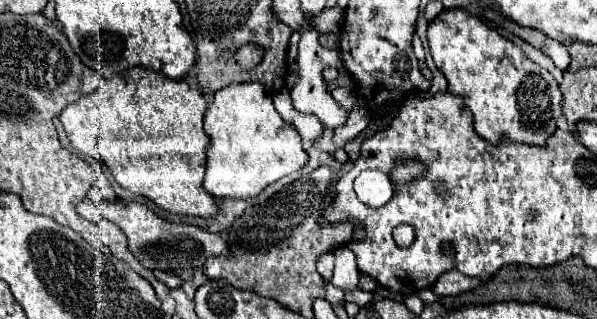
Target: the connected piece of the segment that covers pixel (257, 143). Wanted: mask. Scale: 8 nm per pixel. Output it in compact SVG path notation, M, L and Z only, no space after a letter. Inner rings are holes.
M245 81L219 89L207 105L203 127L211 137L203 187L217 199L255 197L267 185L301 169L307 161L297 129L275 111L273 99L261 83Z

